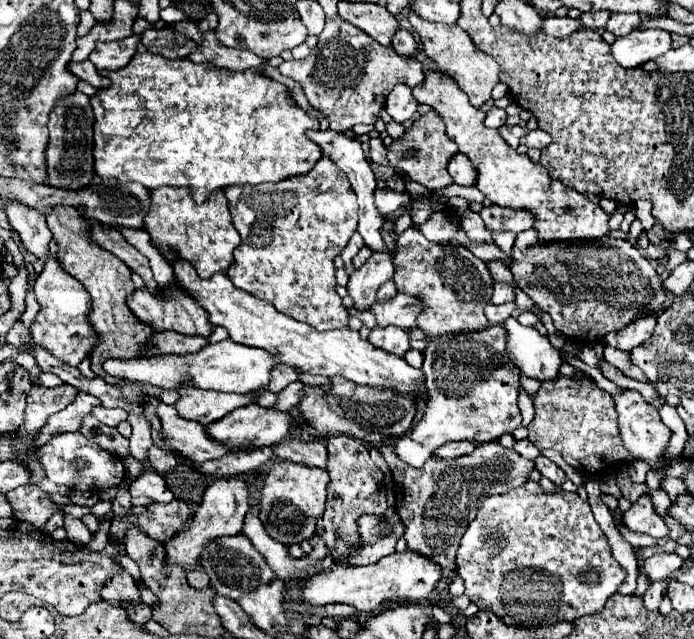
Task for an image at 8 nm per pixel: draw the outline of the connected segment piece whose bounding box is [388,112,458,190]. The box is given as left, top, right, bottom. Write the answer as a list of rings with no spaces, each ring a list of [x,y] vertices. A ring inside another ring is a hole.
[[[428,112],[428,114],[420,116],[410,130],[406,130],[406,134],[404,134],[402,140],[394,140],[388,146],[388,160],[396,168],[402,168],[402,172],[406,176],[410,176],[410,180],[414,180],[414,182],[418,182],[418,184],[434,190],[434,188],[446,188],[446,186],[452,184],[452,176],[448,174],[446,164],[448,164],[448,160],[456,152],[458,152],[458,146],[454,146],[454,140],[450,140],[450,136],[446,134],[442,118],[438,118],[436,112]],[[412,148],[418,150],[416,158],[402,158],[402,154],[406,150],[412,150]]]

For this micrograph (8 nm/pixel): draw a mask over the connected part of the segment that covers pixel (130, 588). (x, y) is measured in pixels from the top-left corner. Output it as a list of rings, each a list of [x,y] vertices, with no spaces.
[[[128,572],[116,574],[116,576],[106,580],[106,584],[102,588],[102,600],[110,602],[112,606],[118,606],[118,608],[124,608],[122,602],[126,602],[130,606],[142,604],[140,592],[136,588],[136,582]]]

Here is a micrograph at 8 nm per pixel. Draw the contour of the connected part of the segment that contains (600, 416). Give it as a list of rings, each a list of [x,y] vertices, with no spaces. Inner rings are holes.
[[[560,376],[556,382],[546,382],[534,398],[534,410],[536,416],[528,426],[528,438],[540,452],[556,450],[572,468],[584,474],[596,474],[598,470],[604,472],[616,462],[632,460],[618,434],[618,412],[614,410],[614,398],[612,394],[600,390],[594,382],[566,376]]]

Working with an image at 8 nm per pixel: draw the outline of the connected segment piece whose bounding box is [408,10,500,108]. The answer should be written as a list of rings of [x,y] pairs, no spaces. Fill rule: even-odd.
[[[408,14],[408,22],[412,24],[412,28],[420,34],[420,42],[422,42],[422,50],[426,54],[426,58],[430,62],[436,64],[436,70],[450,76],[458,88],[462,92],[466,92],[470,96],[470,102],[478,108],[482,102],[486,102],[490,98],[492,88],[498,84],[498,72],[500,66],[498,62],[484,54],[482,50],[478,50],[470,38],[470,34],[466,34],[462,28],[458,26],[448,26],[448,24],[434,24],[434,22],[426,22],[422,20],[418,14]]]

